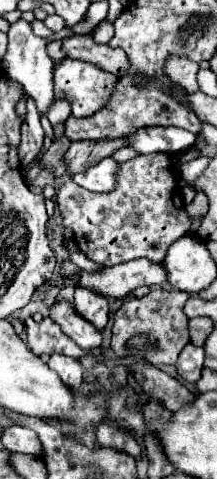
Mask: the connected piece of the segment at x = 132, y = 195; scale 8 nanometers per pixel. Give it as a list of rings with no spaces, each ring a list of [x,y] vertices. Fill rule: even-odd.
[[[167,153],[139,155],[127,163],[121,163],[119,177],[117,177],[117,189],[111,193],[92,193],[75,185],[73,181],[67,181],[57,191],[57,207],[63,215],[63,227],[73,229],[77,247],[87,255],[87,259],[99,265],[117,265],[117,263],[125,263],[125,261],[139,259],[139,257],[161,263],[167,253],[167,247],[179,237],[187,235],[191,227],[191,221],[185,213],[185,205],[181,199],[177,163]]]

